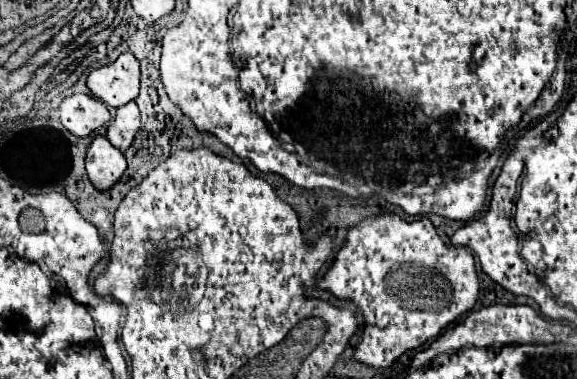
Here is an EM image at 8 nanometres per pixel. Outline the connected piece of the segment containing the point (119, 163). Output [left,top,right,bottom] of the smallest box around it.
[87,137,127,189]

